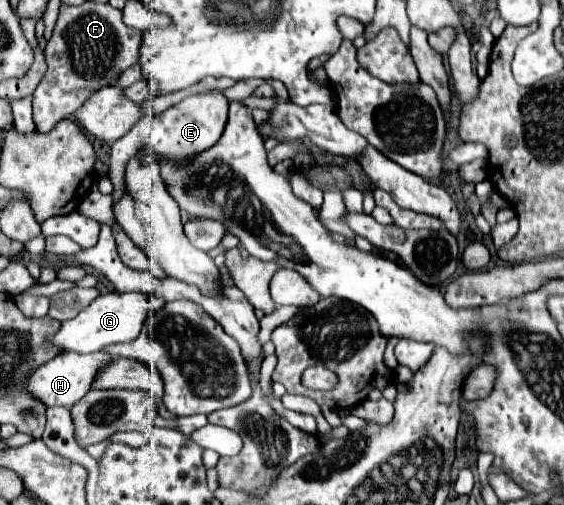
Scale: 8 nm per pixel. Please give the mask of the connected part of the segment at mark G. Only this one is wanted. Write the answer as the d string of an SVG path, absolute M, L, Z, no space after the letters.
M110 292L98 296L88 308L84 308L76 318L62 322L62 328L56 336L52 336L52 342L60 346L66 352L96 352L104 346L118 344L118 342L130 342L140 334L140 328L144 326L144 320L150 312L164 308L166 300L156 294L144 294L144 292Z

